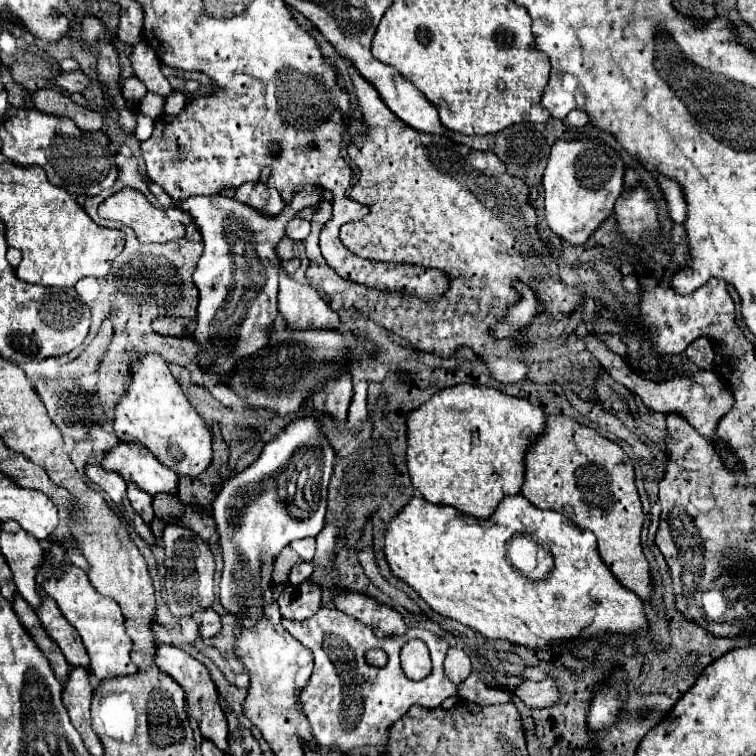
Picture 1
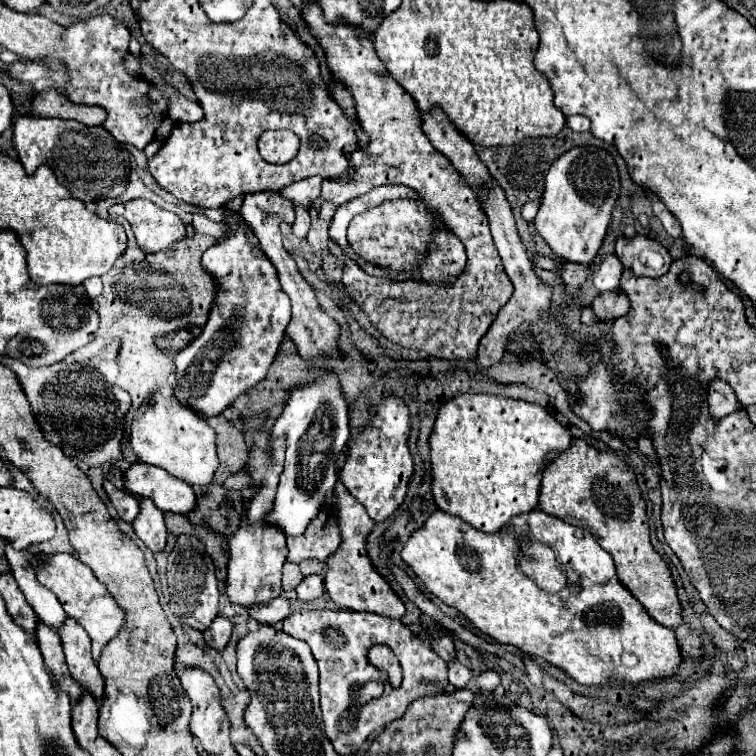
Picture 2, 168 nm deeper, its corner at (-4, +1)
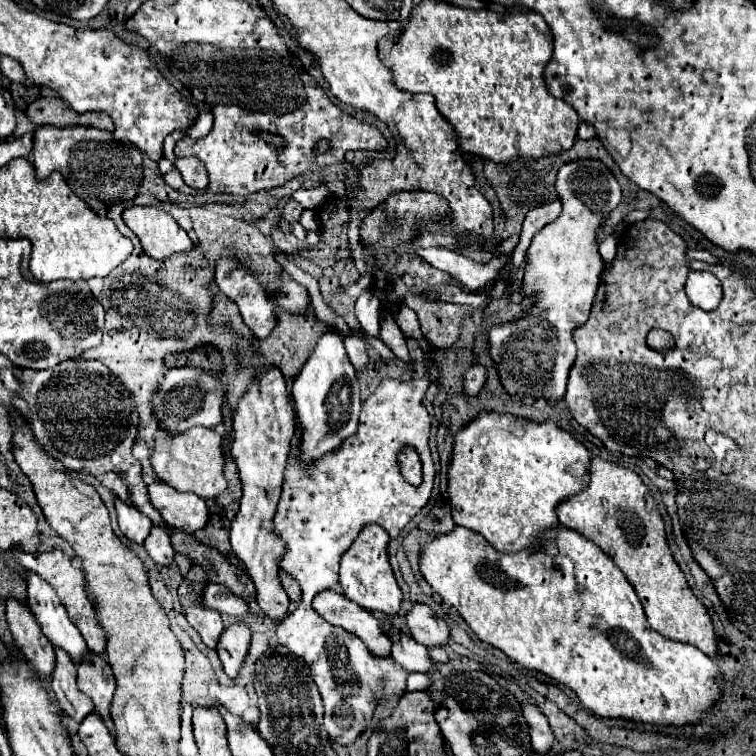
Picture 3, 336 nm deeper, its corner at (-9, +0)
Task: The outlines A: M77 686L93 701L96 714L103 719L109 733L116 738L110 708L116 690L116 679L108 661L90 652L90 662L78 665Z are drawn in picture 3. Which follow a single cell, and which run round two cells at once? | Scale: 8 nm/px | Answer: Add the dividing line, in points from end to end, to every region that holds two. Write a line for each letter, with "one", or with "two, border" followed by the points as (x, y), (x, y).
A: one

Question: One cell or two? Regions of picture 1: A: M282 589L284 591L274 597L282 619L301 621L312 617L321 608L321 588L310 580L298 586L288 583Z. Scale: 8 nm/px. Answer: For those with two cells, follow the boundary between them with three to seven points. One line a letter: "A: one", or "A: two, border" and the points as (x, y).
A: one

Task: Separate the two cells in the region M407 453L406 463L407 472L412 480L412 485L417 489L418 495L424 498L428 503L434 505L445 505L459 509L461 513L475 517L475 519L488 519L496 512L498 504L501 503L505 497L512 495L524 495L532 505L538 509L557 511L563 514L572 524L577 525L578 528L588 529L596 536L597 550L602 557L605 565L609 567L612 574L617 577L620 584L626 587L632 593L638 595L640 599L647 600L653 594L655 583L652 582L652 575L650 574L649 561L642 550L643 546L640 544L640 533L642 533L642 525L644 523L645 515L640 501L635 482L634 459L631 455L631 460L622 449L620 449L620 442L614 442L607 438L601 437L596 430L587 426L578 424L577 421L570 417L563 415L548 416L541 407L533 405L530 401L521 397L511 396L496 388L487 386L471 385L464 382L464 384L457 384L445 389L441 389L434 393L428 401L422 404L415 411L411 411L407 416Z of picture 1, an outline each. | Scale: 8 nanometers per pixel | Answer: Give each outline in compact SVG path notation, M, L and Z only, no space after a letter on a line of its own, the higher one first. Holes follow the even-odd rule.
M464 382L441 389L407 416L406 471L412 485L428 503L454 507L475 519L488 519L505 497L522 493L525 455L544 433L548 417L541 407L496 388Z
M564 414L549 416L544 433L533 442L525 455L525 481L521 495L538 509L557 511L578 528L592 532L596 536L600 557L612 574L623 587L646 601L652 596L655 583L652 582L649 561L640 544L645 515L636 489L634 459L631 455L630 460L620 449L620 444L601 437L596 430L578 424Z

